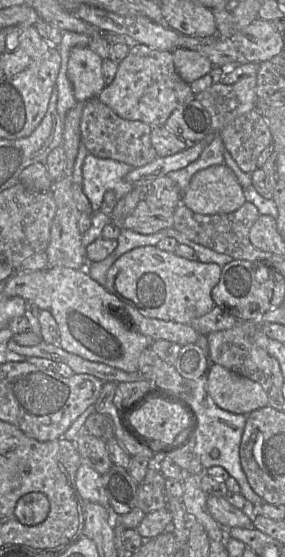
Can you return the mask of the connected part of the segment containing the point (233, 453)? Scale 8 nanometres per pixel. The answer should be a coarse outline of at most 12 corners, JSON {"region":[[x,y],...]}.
{"region":[[207,374],[187,381],[198,417],[195,452],[205,469],[221,466],[254,506],[239,449],[247,415],[223,410]]}

